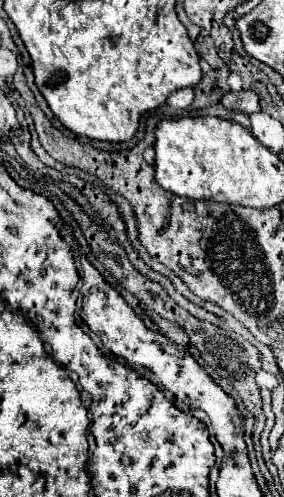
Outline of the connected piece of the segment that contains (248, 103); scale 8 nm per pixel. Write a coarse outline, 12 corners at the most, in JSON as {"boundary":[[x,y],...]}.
{"boundary":[[253,91],[225,93],[221,99],[229,111],[245,115],[261,111]]}

